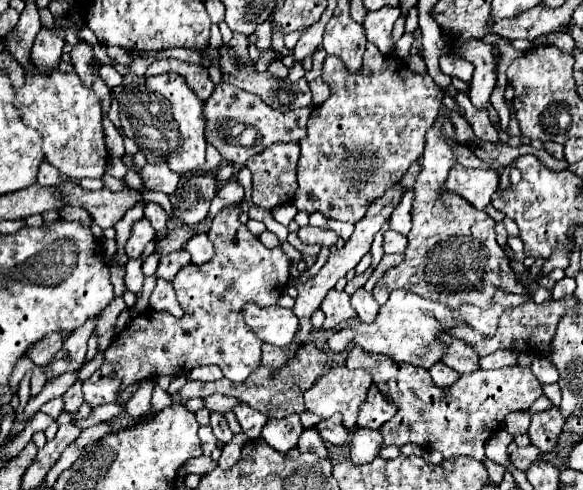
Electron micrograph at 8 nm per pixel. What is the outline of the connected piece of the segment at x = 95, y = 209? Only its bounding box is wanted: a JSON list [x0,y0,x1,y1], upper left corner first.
[62,182,144,228]

